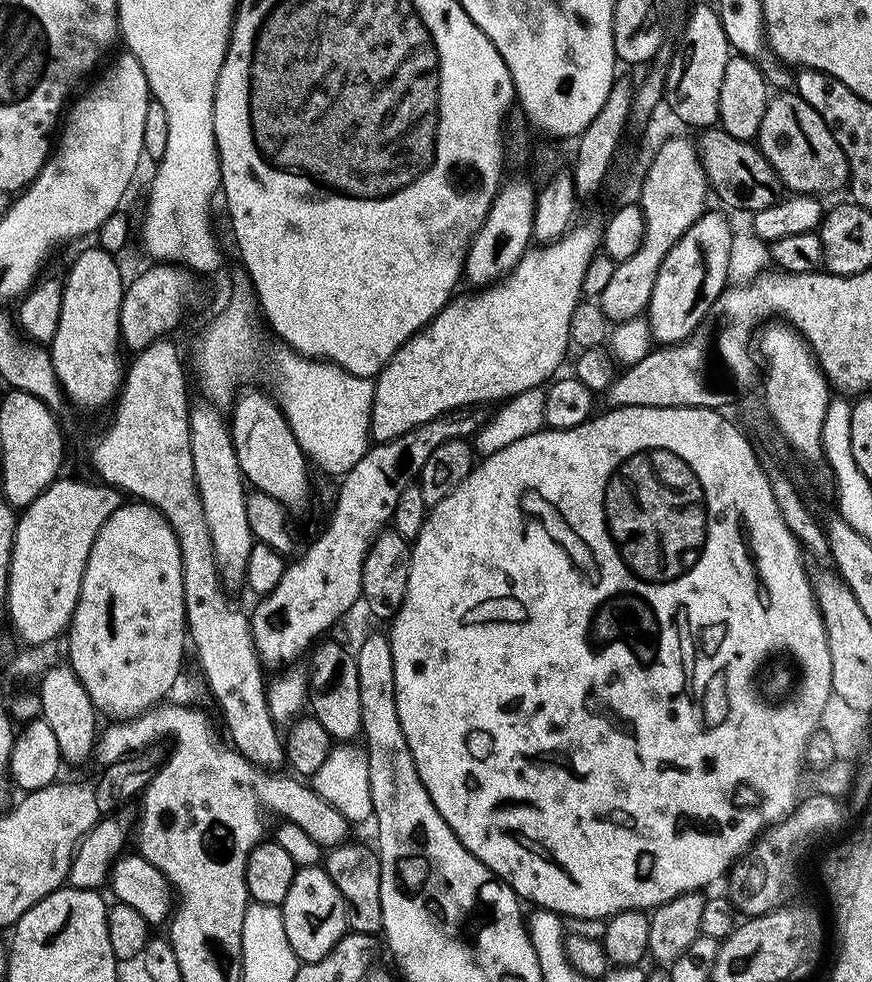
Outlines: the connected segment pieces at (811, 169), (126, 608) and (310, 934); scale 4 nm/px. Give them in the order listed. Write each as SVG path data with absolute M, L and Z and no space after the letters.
M780 90L769 99L766 114L762 114L761 126L755 138L755 143L766 162L776 173L776 179L781 185L788 187L792 194L803 196L823 197L823 192L836 192L840 187L848 184L848 163L846 162L838 142L834 142L834 134L822 122L818 110L806 103L794 90Z
M121 506L101 526L96 540L89 551L88 562L84 568L84 577L81 579L80 599L76 604L76 611L71 618L70 627L67 629L68 657L67 663L74 670L74 674L82 682L86 694L90 694L92 704L97 713L104 712L108 718L131 718L140 715L141 712L155 708L167 697L168 691L174 683L174 678L182 673L180 663L184 660L184 644L186 648L186 605L184 603L184 565L180 563L180 541L176 538L176 532L172 525L165 520L159 510L151 506L136 506L140 508L128 508Z
M321 865L297 869L281 910L286 936L301 963L325 957L348 928L344 899Z

